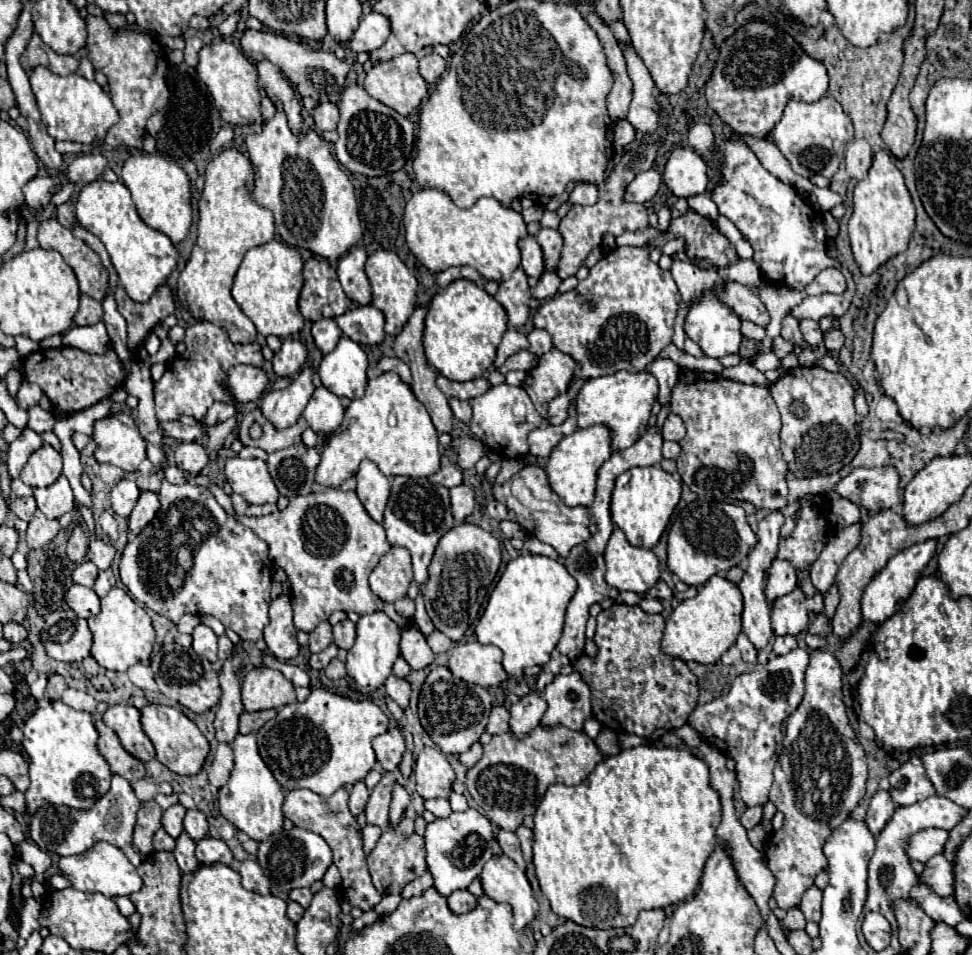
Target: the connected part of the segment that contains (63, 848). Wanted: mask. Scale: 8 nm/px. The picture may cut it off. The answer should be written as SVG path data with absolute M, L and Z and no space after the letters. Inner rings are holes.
M113 775L111 789L89 811L73 811L69 807L45 807L31 817L31 839L47 853L57 855L81 855L99 841L107 841L121 849L133 865L139 865L143 857L133 847L133 827L137 821L141 801L135 797L131 783L119 775Z

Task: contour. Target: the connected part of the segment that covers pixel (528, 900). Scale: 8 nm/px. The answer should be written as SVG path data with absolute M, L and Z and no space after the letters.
M507 855L491 857L481 873L481 885L487 897L497 903L509 903L513 909L513 927L519 931L533 923L537 917L537 901L533 899L531 885L515 861Z

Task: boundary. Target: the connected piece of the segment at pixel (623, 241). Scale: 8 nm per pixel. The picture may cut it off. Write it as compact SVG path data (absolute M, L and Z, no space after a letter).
M647 227L645 231L625 232L619 237L615 237L615 243L618 246L641 247L655 239L657 239L657 231L653 227Z

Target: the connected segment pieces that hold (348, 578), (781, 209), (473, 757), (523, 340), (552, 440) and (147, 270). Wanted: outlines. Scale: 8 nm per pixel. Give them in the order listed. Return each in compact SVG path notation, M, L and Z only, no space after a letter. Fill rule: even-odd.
M209 485L209 491L229 515L241 519L241 523L269 543L269 559L289 577L293 623L299 631L313 631L321 621L327 621L333 611L367 615L383 609L383 601L371 591L367 579L391 545L383 525L369 517L355 491L325 489L321 493L299 495L291 499L283 511L257 519L235 515L229 495L219 485Z
M731 131L731 137L727 137L721 145L723 161L719 163L721 179L711 191L711 199L717 203L719 213L725 215L741 233L747 237L747 241L753 247L753 261L759 267L763 279L771 285L785 285L795 291L803 291L825 267L837 267L847 279L847 289L841 295L825 293L825 295L813 295L805 297L801 305L793 307L791 315L801 319L813 319L819 321L821 317L833 315L841 317L847 313L855 283L851 279L851 273L839 263L839 259L833 259L827 255L827 235L821 223L821 217L815 213L811 205L807 205L795 187L781 183L777 177L773 177L769 171L763 169L757 155L751 151L751 147L741 141L741 137Z
M475 743L467 753L461 753L459 755L459 761L461 761L461 765L465 765L469 769L469 767L473 767L481 759L481 753L483 753L481 743Z
M509 327L503 335L503 341L501 345L497 347L497 359L495 359L495 367L501 367L505 363L507 357L511 357L513 353L521 351L521 349L527 349L529 347L529 341L523 333L519 333L517 329Z
M569 405L569 417L567 417L565 423L561 423L561 425L557 425L557 427L545 423L545 425L541 425L541 427L537 427L537 429L533 429L533 431L529 433L529 451L531 451L535 457L545 459L545 457L551 453L551 449L553 449L563 437L571 435L575 429L577 429L577 413L575 413L575 407Z
M97 179L87 183L75 199L75 215L81 227L91 231L105 245L111 263L119 275L121 285L135 303L145 303L153 291L167 281L177 265L177 249L167 235L147 227L131 201L129 189L123 183L109 183Z

